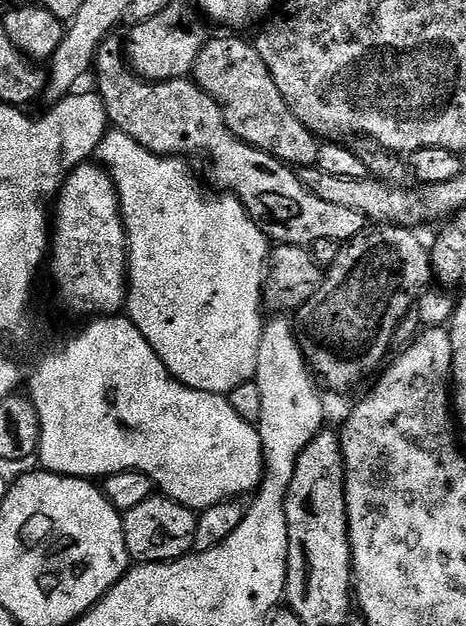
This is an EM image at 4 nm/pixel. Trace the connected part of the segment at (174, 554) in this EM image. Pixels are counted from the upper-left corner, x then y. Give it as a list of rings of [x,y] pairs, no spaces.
[[[164,495],[143,499],[139,507],[131,507],[121,518],[125,546],[134,562],[150,565],[160,561],[174,561],[194,552],[197,513]]]

